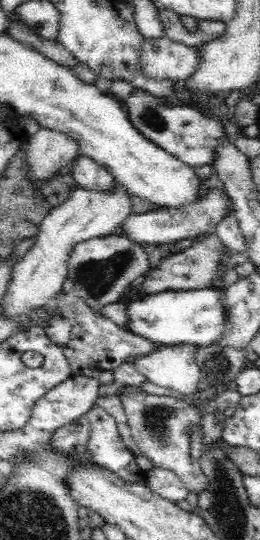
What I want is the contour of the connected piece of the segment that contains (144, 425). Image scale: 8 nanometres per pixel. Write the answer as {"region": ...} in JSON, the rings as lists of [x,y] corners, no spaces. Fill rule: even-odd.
{"region":[[[119,386],[119,400],[125,409],[127,415],[127,423],[133,435],[133,439],[136,441],[141,453],[151,459],[153,466],[161,467],[163,469],[171,470],[177,474],[177,476],[183,479],[185,487],[189,492],[193,494],[201,494],[207,490],[209,486],[209,479],[203,474],[198,462],[199,459],[195,459],[190,454],[190,438],[188,428],[191,424],[200,422],[202,413],[205,413],[207,406],[201,401],[200,405],[190,405],[184,400],[179,398],[171,398],[169,396],[156,396],[147,394],[141,386]]]}

